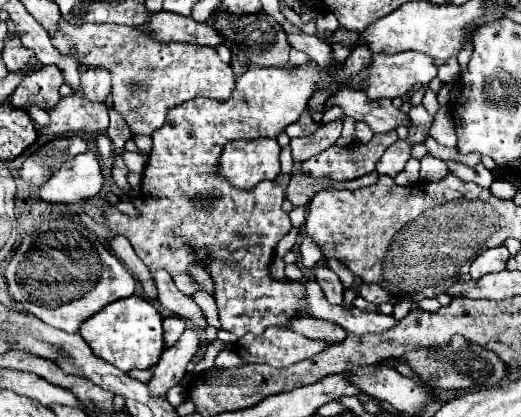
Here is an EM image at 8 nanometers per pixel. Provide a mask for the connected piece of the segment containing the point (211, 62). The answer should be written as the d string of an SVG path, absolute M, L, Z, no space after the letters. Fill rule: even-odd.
M66 20L58 22L58 34L52 36L58 52L74 56L86 70L108 70L112 76L112 106L120 112L130 132L152 136L164 124L166 110L178 102L196 96L224 100L234 90L234 74L220 60L214 48L182 42L160 42L148 28L130 28L116 24L82 24L72 26Z

